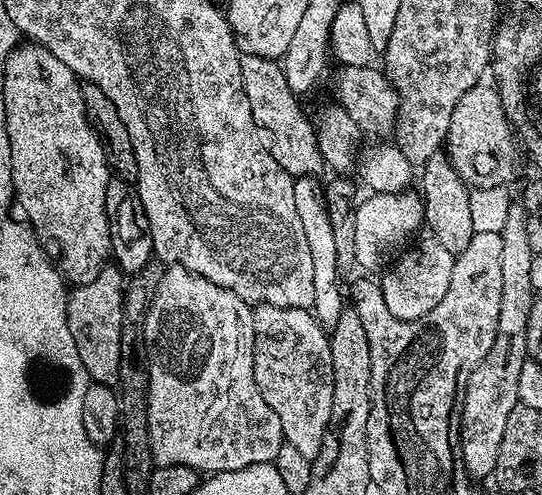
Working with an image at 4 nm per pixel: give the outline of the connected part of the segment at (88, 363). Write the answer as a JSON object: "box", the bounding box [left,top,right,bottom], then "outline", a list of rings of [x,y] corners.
{"box":[67,264,125,387],"outline":[[[114,264],[104,265],[102,271],[87,285],[76,285],[67,298],[67,322],[73,343],[77,343],[77,355],[85,363],[85,371],[92,382],[112,387],[119,385],[121,375],[121,321],[125,277]]]}

